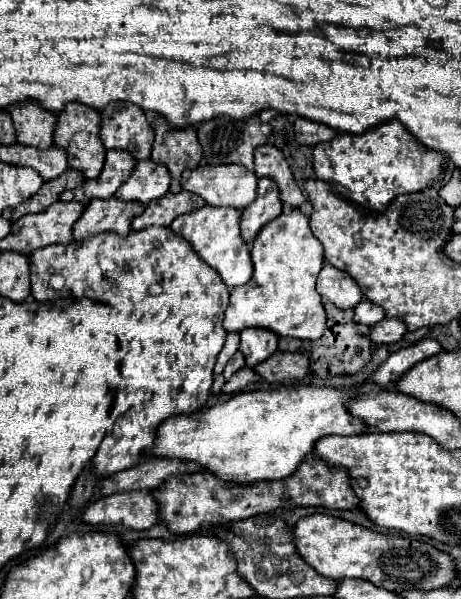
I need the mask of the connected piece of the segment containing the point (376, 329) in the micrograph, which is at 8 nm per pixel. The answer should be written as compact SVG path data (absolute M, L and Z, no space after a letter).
M382 319L376 325L372 325L370 339L374 345L396 343L398 339L402 339L404 333L406 333L406 325L400 319Z

